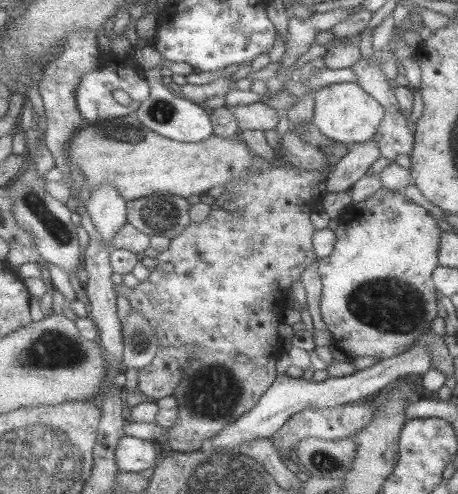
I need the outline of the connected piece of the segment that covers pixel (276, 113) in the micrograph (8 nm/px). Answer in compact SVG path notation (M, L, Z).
M265 101L250 103L250 105L234 105L228 108L236 116L240 131L276 129L282 116L280 110L268 106Z

